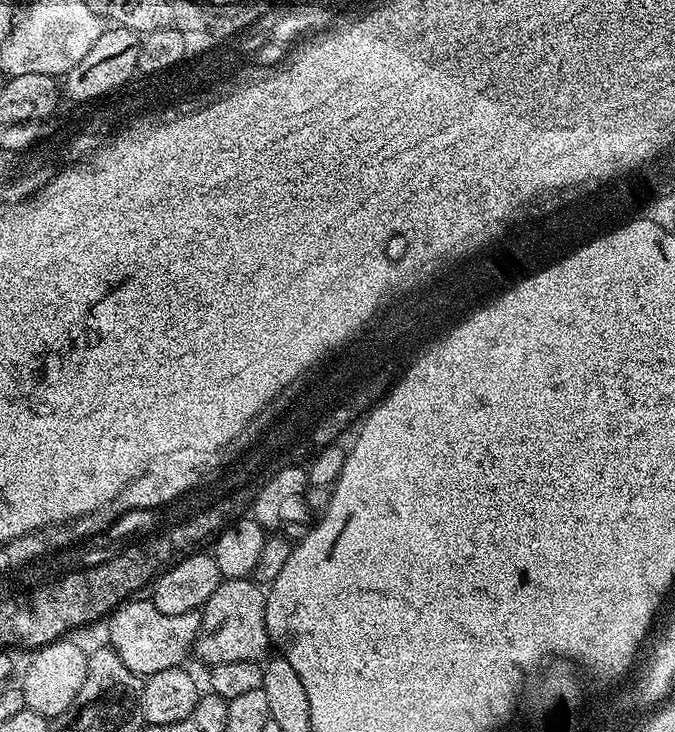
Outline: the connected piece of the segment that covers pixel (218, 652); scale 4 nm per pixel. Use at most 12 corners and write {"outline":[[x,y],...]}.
{"outline":[[221,582],[194,645],[208,666],[270,648],[265,589]]}

